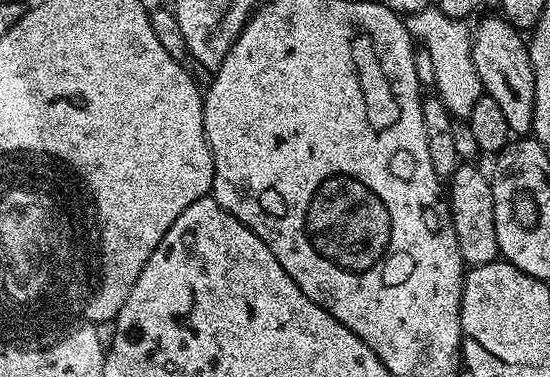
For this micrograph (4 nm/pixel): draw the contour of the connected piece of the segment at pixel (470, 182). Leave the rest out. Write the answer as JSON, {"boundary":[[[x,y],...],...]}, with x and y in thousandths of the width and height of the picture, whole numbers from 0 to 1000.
{"boundary":[[[858,430],[829,438],[820,477],[811,488],[811,528],[822,565],[825,621],[833,631],[833,663],[845,703],[867,711],[898,695],[909,679],[905,610],[898,610],[898,504],[889,459]]]}

